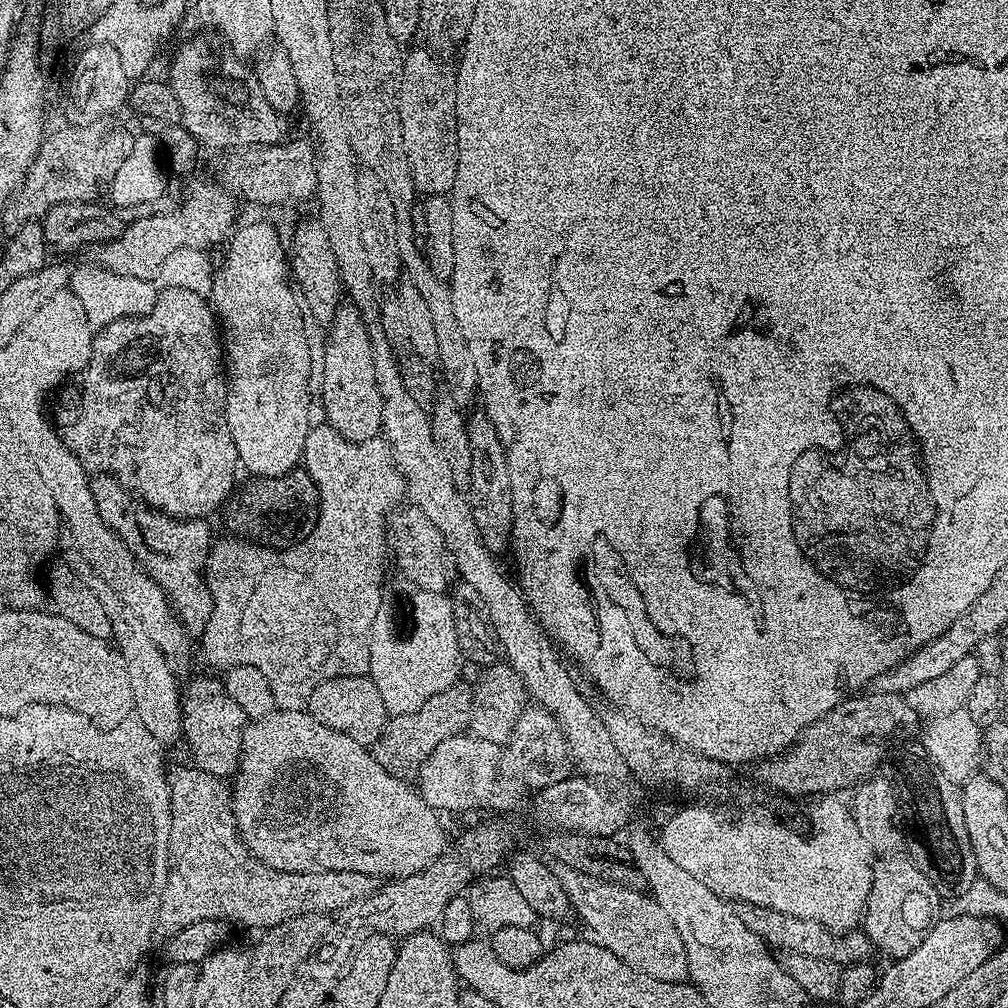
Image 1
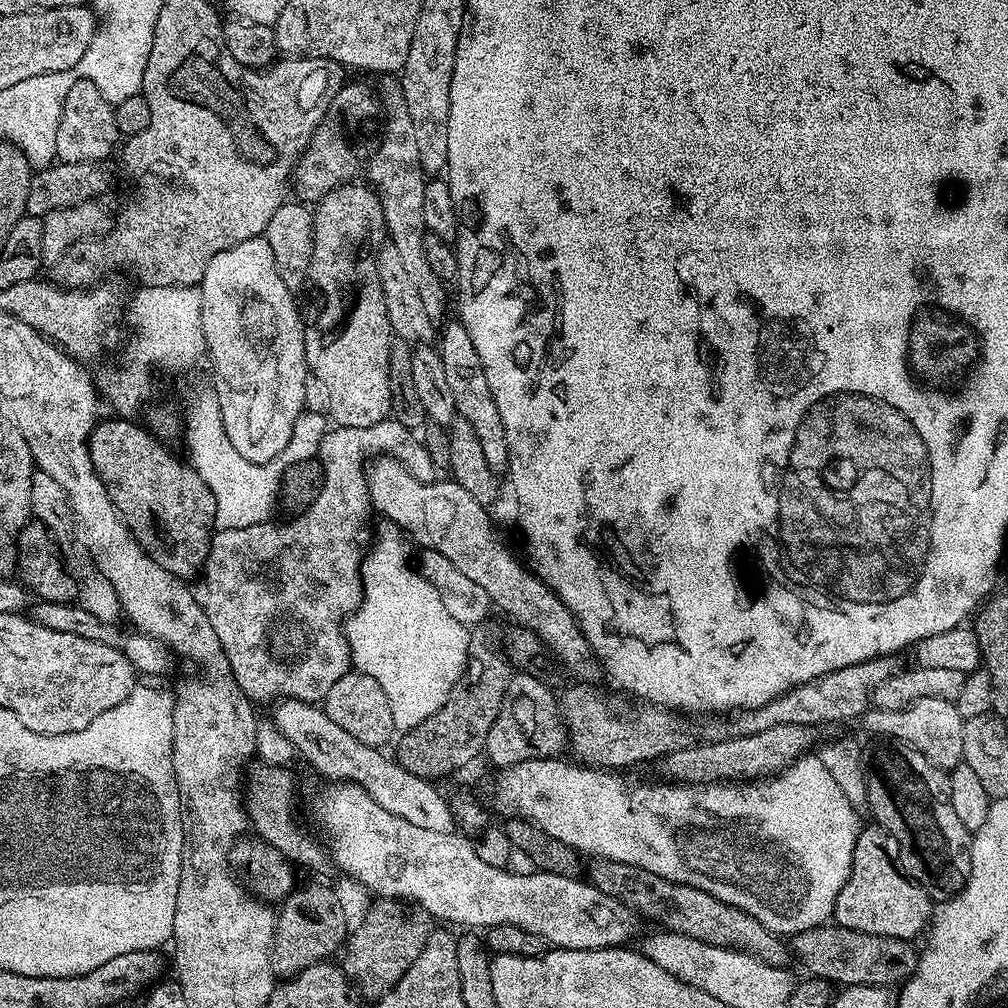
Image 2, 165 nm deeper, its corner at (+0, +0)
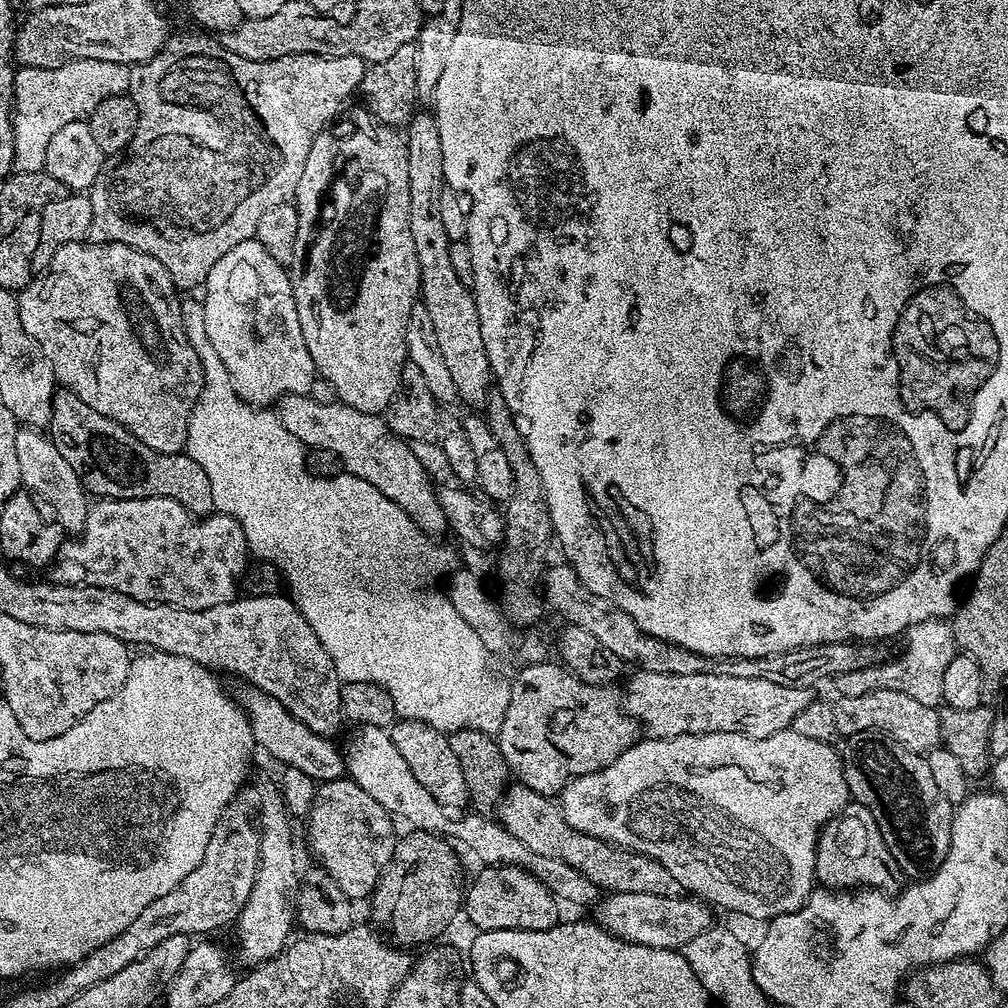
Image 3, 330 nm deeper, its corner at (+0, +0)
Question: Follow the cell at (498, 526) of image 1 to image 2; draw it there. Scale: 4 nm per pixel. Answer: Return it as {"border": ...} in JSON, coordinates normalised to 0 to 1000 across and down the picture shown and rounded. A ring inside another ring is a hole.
{"border":[[[455,319],[443,321],[439,322],[441,325],[438,329],[436,326],[435,348],[452,400],[452,412],[455,416],[466,419],[470,431],[474,431],[474,438],[478,442],[482,458],[493,470],[503,469],[506,446],[502,438],[502,427],[494,411],[494,402],[490,400],[490,391],[486,391],[486,379],[482,379],[482,367],[478,367],[478,355],[474,355],[474,347],[470,347],[470,339],[466,339],[466,331],[462,331],[460,321]]]}

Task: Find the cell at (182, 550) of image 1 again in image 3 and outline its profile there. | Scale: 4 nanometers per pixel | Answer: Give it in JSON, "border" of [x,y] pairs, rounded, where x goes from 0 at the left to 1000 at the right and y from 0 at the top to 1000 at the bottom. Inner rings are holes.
{"border":[[[60,383],[52,393],[52,418],[48,420],[47,432],[54,438],[58,450],[73,462],[73,470],[83,480],[84,488],[95,494],[106,494],[109,496],[128,496],[129,494],[141,494],[142,492],[168,492],[173,494],[191,512],[197,514],[205,512],[212,505],[212,490],[208,490],[208,474],[204,474],[204,466],[192,458],[185,450],[174,448],[173,450],[161,450],[157,446],[149,446],[133,431],[129,431],[117,419],[97,411],[97,407],[89,407],[77,391],[69,386]]]}

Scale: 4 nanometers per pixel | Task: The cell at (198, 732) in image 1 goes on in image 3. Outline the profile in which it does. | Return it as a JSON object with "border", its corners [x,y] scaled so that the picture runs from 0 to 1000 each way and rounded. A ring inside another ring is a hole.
{"border":[[[338,772],[320,775],[314,781],[304,816],[306,841],[313,848],[313,856],[335,875],[335,883],[339,883],[346,893],[364,894],[391,847],[395,824],[389,818],[389,807],[371,796],[371,792],[367,792],[367,788],[348,772]]]}

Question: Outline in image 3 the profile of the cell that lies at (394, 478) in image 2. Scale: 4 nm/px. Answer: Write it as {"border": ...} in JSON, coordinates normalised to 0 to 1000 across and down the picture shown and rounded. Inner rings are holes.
{"border":[[[306,391],[278,394],[276,412],[280,423],[284,423],[303,445],[328,446],[335,450],[344,471],[359,474],[359,478],[367,478],[367,482],[379,486],[387,498],[403,506],[418,526],[426,530],[445,527],[442,510],[436,501],[434,485],[429,482],[425,468],[419,458],[415,458],[408,439],[391,430],[380,412],[363,411],[336,399],[319,402]]]}

